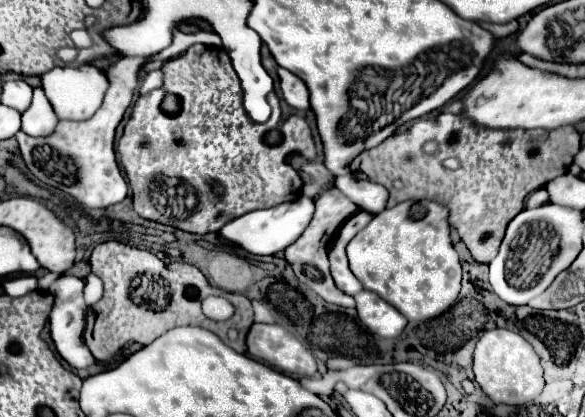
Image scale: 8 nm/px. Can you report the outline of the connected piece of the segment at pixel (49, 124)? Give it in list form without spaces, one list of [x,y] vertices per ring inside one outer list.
[[[33,88],[31,106],[21,114],[21,130],[29,136],[47,136],[55,130],[57,114],[53,112],[43,88]]]

